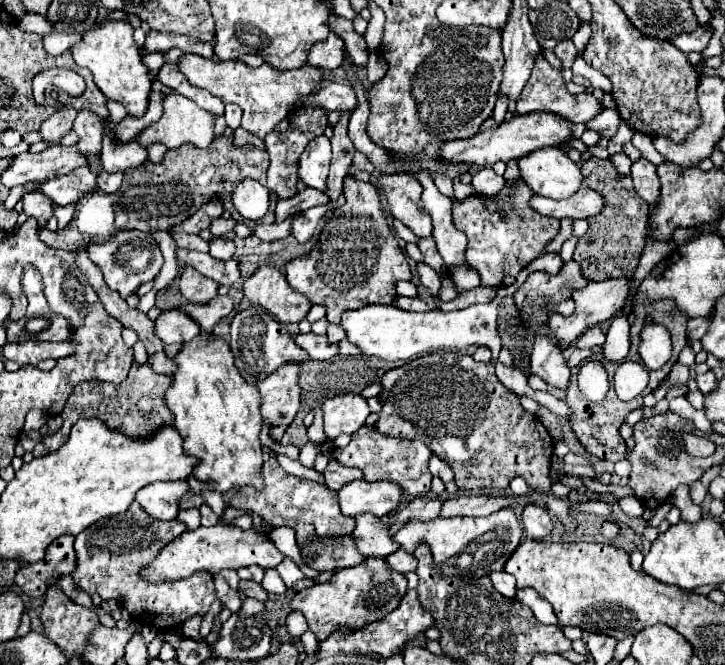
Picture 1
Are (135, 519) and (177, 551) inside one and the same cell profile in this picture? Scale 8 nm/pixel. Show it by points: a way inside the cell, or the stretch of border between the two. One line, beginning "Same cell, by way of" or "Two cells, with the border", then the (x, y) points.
Two cells, with the border (187, 531), (172, 543), (165, 545), (165, 548), (141, 573)

